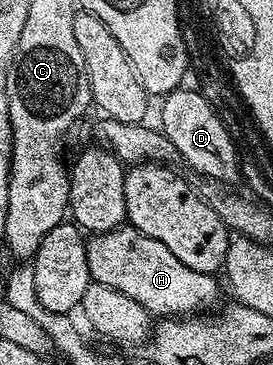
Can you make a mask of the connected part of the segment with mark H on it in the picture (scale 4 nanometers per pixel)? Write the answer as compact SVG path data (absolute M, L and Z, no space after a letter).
M119 227L107 233L93 234L86 242L86 254L91 281L112 287L128 295L128 299L136 299L136 303L155 318L198 315L219 304L219 278L215 274L184 267L184 263L180 263L180 259L176 259L160 239L152 239L139 229Z

